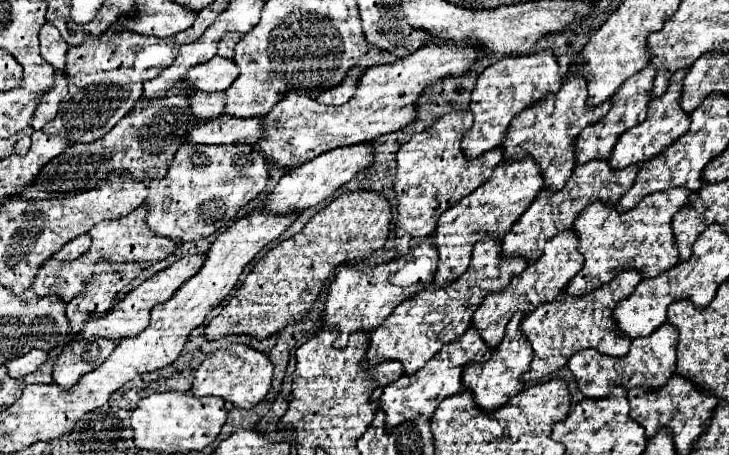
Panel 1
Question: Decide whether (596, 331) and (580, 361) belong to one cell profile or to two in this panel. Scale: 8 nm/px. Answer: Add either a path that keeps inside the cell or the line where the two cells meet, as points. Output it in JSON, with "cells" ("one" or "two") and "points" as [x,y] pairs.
{"cells":"two","points":[[567,365],[569,358],[575,352],[580,352],[587,348],[595,348],[596,351],[607,356],[626,356],[629,353],[632,339]]}

